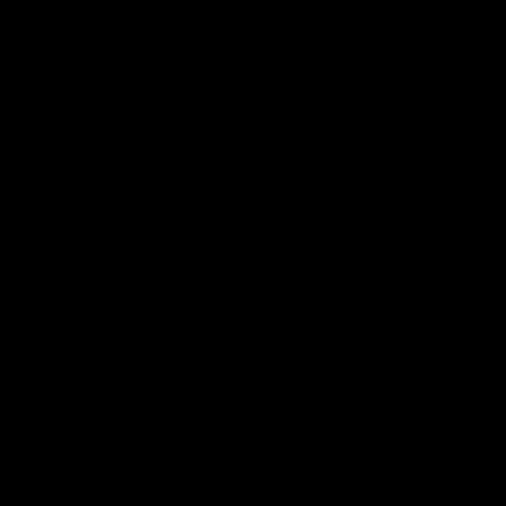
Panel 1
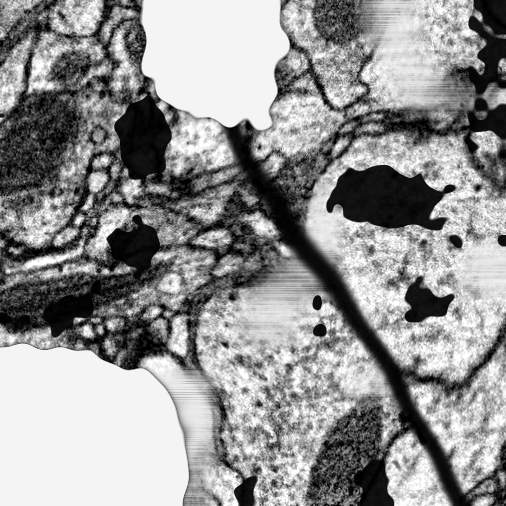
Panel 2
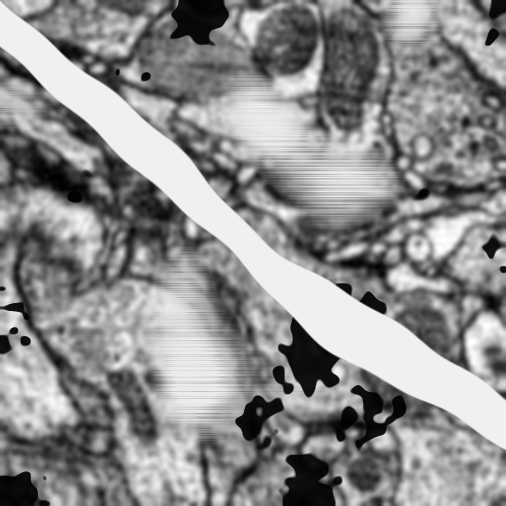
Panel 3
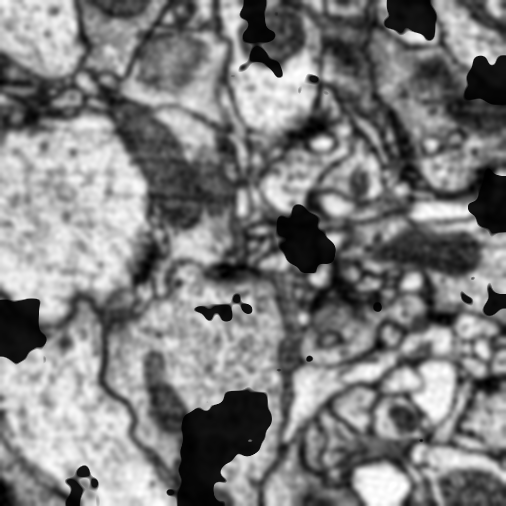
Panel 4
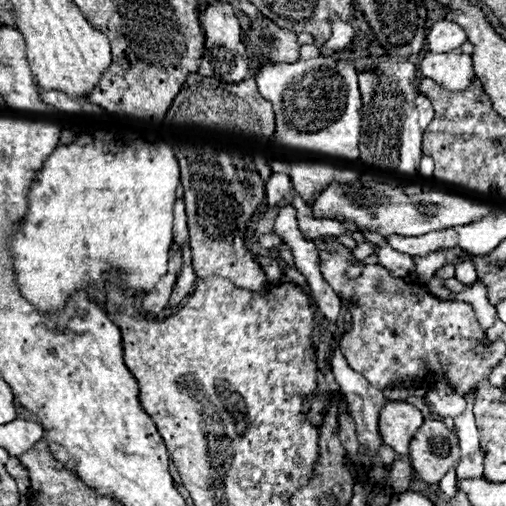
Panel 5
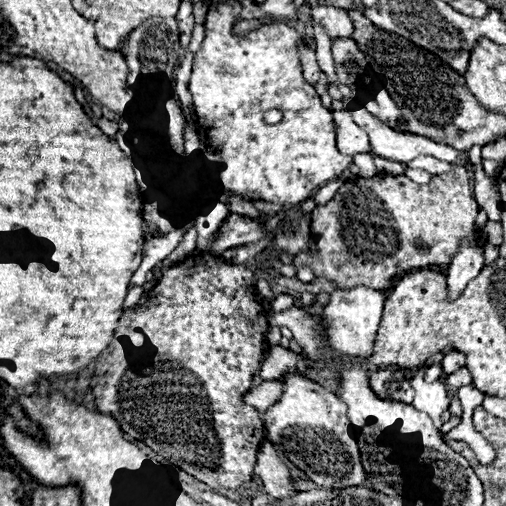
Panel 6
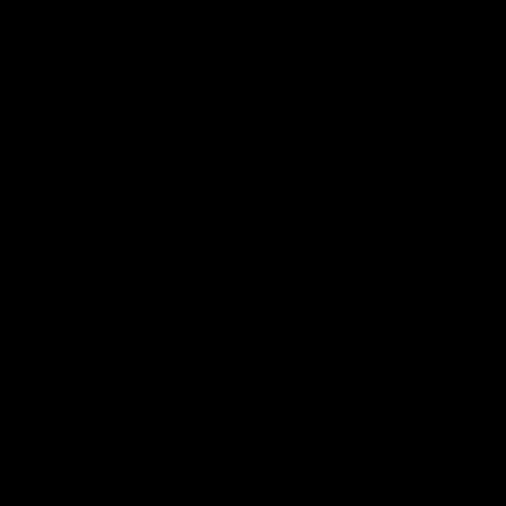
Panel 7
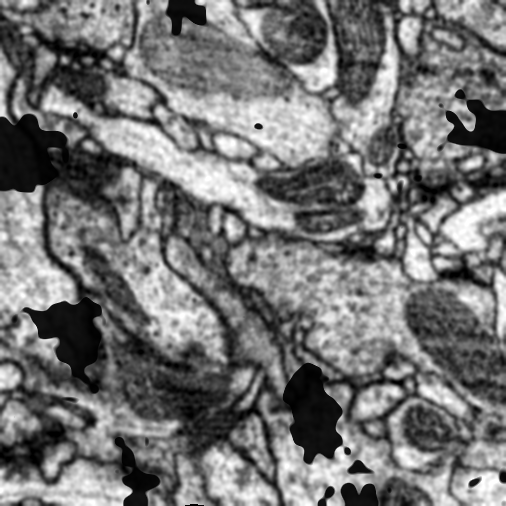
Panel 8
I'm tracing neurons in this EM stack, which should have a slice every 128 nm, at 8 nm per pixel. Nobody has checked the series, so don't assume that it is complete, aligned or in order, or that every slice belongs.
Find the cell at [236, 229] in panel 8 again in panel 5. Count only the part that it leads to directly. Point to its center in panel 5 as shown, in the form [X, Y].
[278, 189]

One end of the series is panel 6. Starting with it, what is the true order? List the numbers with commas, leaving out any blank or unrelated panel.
6, 2, 4, 5, 3, 8

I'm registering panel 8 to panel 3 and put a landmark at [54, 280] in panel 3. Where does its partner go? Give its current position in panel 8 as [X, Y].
[94, 249]

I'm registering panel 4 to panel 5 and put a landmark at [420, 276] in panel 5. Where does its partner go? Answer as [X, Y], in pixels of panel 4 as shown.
[377, 269]

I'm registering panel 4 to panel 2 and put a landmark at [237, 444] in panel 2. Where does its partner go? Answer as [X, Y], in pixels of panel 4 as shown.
[273, 401]

